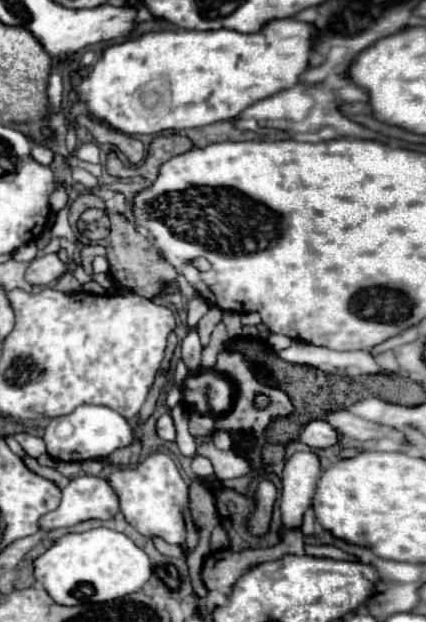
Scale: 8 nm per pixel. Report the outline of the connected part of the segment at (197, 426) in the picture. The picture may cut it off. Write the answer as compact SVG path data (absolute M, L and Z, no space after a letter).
M193 411L191 417L189 417L189 431L195 437L199 437L199 435L211 435L215 431L215 421L213 421L211 415L201 415L201 413Z

